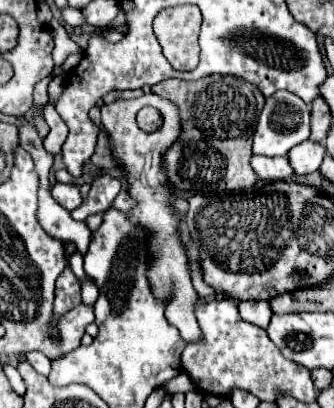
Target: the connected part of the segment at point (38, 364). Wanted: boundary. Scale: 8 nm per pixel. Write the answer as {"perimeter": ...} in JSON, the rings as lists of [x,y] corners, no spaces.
{"perimeter":[[[32,351],[32,353],[26,353],[26,361],[42,375],[48,375],[50,373],[50,359],[40,353],[40,351]]]}

